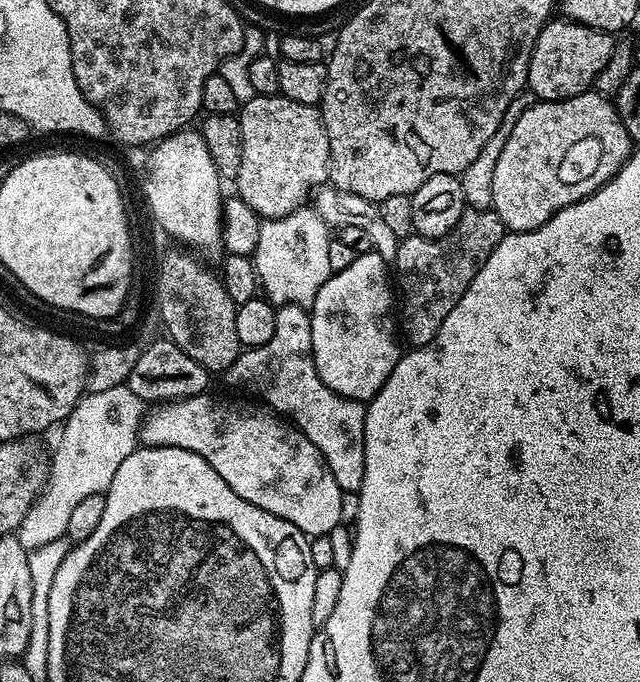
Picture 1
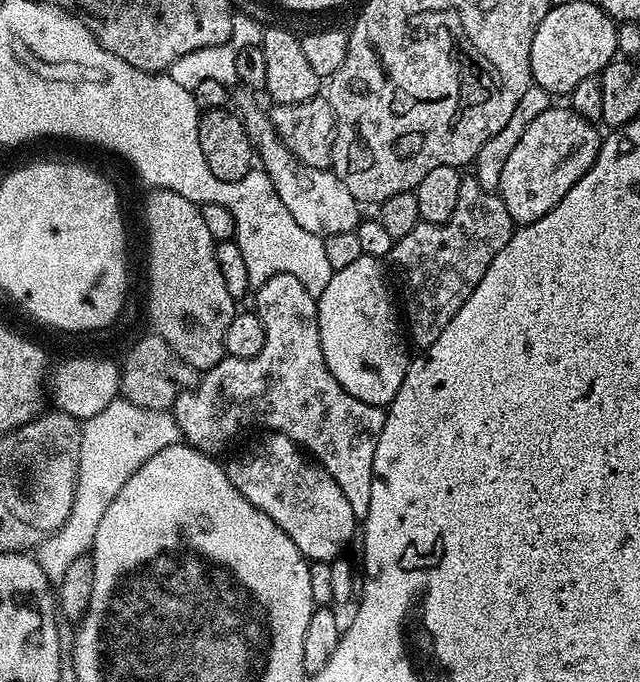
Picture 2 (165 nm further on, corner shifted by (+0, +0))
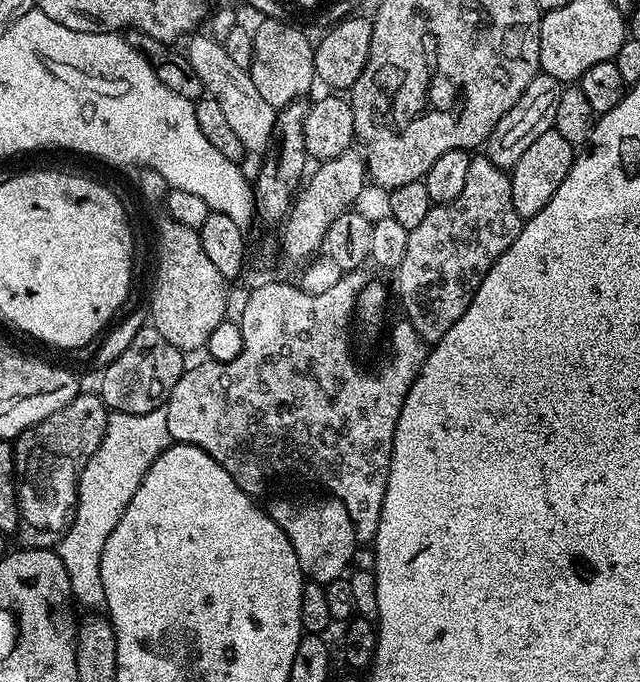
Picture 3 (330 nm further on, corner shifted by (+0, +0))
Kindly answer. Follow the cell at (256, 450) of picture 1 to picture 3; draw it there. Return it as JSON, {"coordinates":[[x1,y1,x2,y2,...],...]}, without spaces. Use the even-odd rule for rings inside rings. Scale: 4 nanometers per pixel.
{"coordinates":[[335,498,320,500,317,504,295,504,292,500,276,500,270,507,272,521,290,538,294,554,298,554,298,566,305,577,316,584,325,585,339,580,349,571,348,563,356,552,356,531,346,514,346,506]]}

